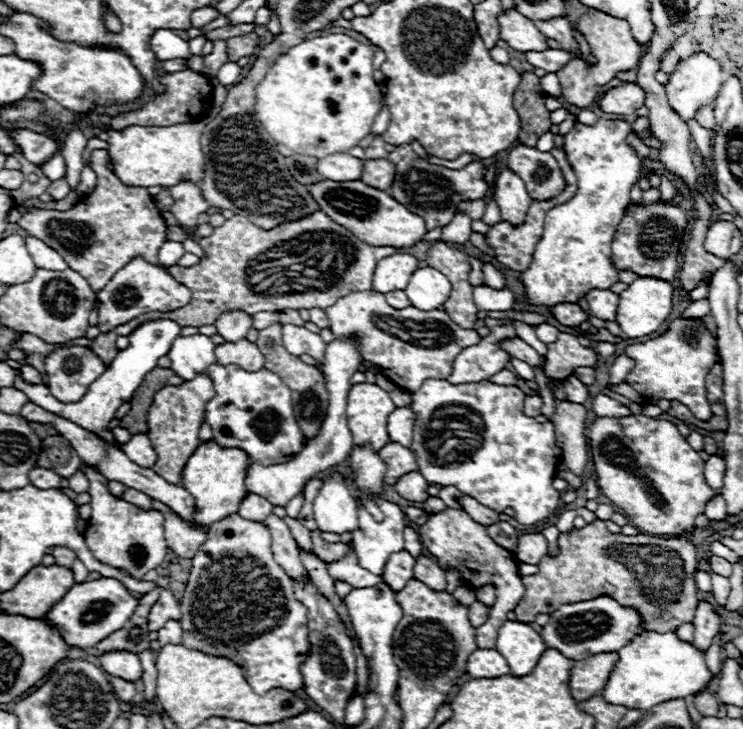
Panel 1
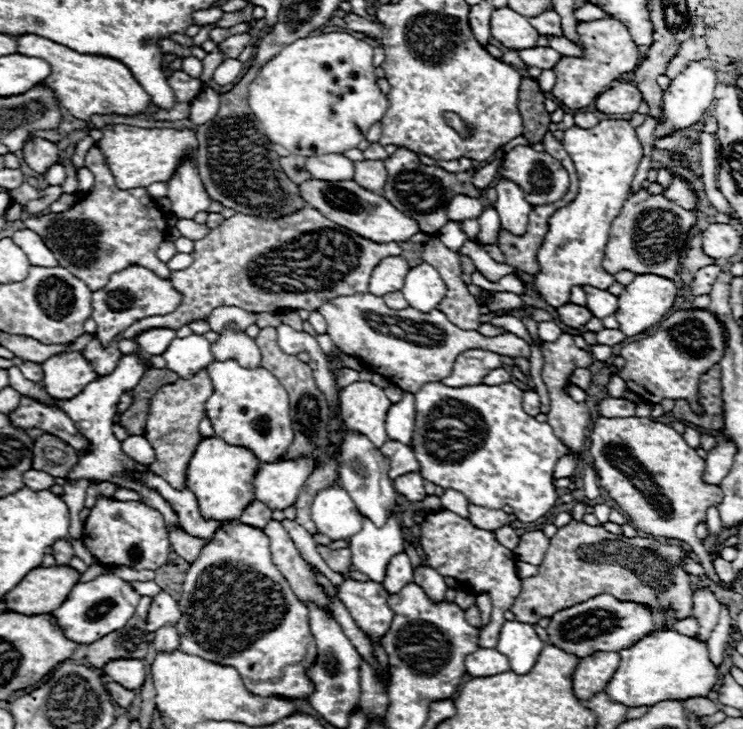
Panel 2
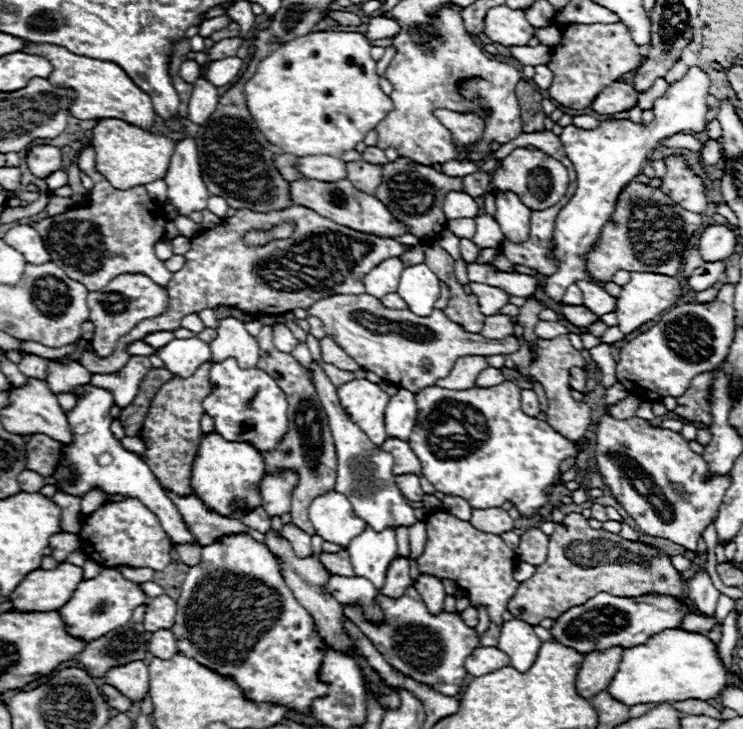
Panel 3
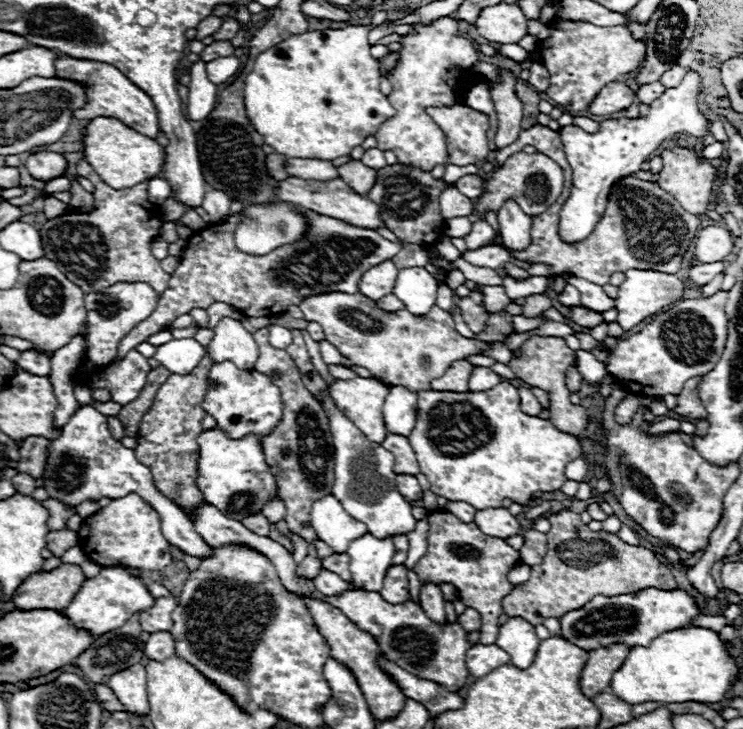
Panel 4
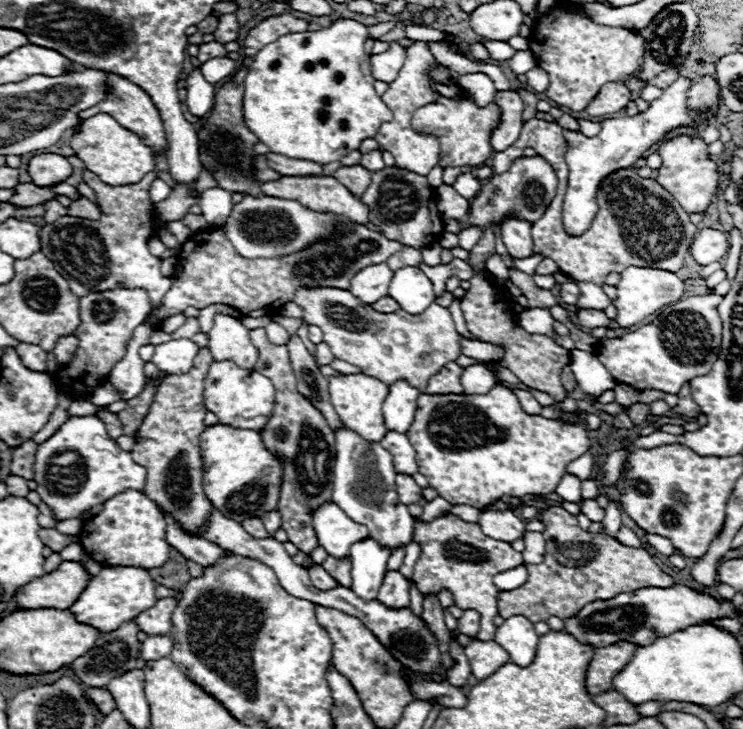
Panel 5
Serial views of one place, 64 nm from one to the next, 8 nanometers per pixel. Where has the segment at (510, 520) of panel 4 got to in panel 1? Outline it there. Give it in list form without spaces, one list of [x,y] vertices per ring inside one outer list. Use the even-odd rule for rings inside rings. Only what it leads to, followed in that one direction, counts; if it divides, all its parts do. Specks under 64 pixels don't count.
[[[462,494],[458,502],[460,502],[460,506],[464,508],[464,512],[468,512],[468,516],[472,516],[476,522],[480,522],[480,524],[484,524],[484,526],[498,522],[498,512],[482,506],[482,504],[476,502],[472,496]]]

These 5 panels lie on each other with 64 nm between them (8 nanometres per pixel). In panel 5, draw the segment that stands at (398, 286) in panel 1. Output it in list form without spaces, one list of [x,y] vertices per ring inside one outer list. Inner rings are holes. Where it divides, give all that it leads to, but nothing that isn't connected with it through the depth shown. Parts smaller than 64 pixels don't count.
[[[386,262],[368,266],[352,278],[350,290],[354,296],[364,300],[366,304],[372,304],[388,294],[388,286],[390,286],[392,276],[394,276],[394,272],[388,268]]]

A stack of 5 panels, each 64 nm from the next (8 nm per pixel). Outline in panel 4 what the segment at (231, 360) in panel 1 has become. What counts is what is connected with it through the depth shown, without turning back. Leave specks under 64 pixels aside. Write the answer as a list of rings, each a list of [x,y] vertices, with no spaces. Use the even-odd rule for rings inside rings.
[[[222,318],[214,328],[214,338],[206,346],[214,362],[232,360],[238,368],[254,368],[258,360],[258,344],[240,320]]]

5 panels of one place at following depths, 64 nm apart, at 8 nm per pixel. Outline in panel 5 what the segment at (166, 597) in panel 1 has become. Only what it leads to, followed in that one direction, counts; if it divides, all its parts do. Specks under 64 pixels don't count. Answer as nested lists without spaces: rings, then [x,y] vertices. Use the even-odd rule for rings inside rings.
[[[162,598],[156,602],[154,608],[148,608],[136,616],[136,624],[142,632],[154,634],[168,634],[172,628],[172,612],[176,608],[176,598]]]

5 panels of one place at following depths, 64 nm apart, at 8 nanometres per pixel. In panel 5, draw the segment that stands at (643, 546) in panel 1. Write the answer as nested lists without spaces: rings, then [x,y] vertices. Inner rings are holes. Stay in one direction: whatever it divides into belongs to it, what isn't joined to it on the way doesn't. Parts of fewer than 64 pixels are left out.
[[[546,508],[538,516],[546,530],[546,554],[542,564],[526,564],[528,580],[514,588],[500,592],[498,614],[508,616],[528,616],[528,620],[544,622],[550,616],[568,618],[582,610],[592,600],[608,600],[624,592],[634,592],[644,586],[670,588],[674,580],[670,574],[660,570],[654,558],[644,548],[630,548],[616,538],[600,532],[592,534],[578,526],[578,516],[566,512],[564,508]],[[606,536],[606,538],[602,538]]]

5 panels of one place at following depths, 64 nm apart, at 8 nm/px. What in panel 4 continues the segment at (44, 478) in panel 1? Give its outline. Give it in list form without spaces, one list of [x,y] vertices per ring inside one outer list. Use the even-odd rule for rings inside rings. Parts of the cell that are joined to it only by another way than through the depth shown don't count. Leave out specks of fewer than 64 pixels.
[[[24,472],[16,474],[12,478],[12,482],[16,484],[16,492],[20,492],[20,494],[32,494],[36,490],[36,478],[30,474],[24,474]]]

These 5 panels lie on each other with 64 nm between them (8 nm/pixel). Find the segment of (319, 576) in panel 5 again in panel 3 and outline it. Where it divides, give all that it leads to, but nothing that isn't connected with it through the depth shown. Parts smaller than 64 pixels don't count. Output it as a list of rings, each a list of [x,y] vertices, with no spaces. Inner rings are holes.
[[[334,574],[334,576],[328,578],[328,590],[342,604],[360,602],[364,616],[372,624],[380,624],[380,620],[384,618],[382,608],[376,604],[376,596],[380,596],[382,592],[374,584],[368,584],[366,578],[358,578],[358,576],[346,578],[346,576],[336,576]]]

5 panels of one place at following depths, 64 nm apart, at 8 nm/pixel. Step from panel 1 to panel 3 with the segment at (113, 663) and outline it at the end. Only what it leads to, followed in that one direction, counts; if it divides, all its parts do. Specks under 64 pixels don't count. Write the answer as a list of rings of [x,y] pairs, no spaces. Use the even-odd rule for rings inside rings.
[[[142,660],[114,666],[106,672],[106,682],[116,684],[116,688],[124,692],[124,696],[142,700],[142,696],[148,692],[148,666]]]

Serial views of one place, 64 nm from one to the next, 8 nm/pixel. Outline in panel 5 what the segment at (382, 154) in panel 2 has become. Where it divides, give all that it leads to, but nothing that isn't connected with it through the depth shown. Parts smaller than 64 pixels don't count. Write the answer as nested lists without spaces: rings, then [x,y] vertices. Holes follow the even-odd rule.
[[[372,150],[372,152],[366,152],[362,154],[362,160],[360,164],[372,172],[378,172],[384,168],[384,160],[382,160],[382,152],[380,150]]]

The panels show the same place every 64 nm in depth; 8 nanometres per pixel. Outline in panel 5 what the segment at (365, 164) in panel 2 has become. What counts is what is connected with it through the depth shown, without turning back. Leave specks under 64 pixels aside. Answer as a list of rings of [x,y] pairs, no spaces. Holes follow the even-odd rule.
[[[360,164],[356,166],[342,166],[332,174],[336,180],[340,180],[354,196],[362,196],[366,192],[366,188],[372,182],[372,172],[362,168]]]

